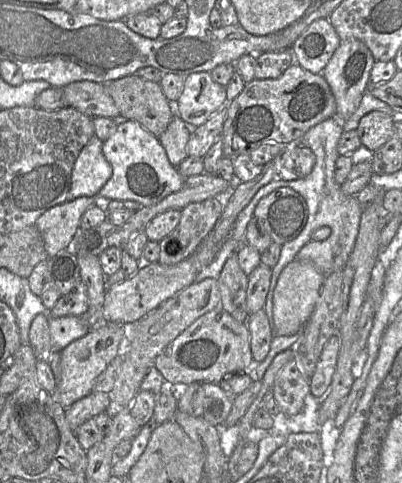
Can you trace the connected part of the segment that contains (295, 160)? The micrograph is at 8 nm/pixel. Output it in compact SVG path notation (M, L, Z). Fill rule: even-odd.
M297 142L286 144L276 156L276 178L274 180L292 181L309 175L315 164L315 155L311 149Z

